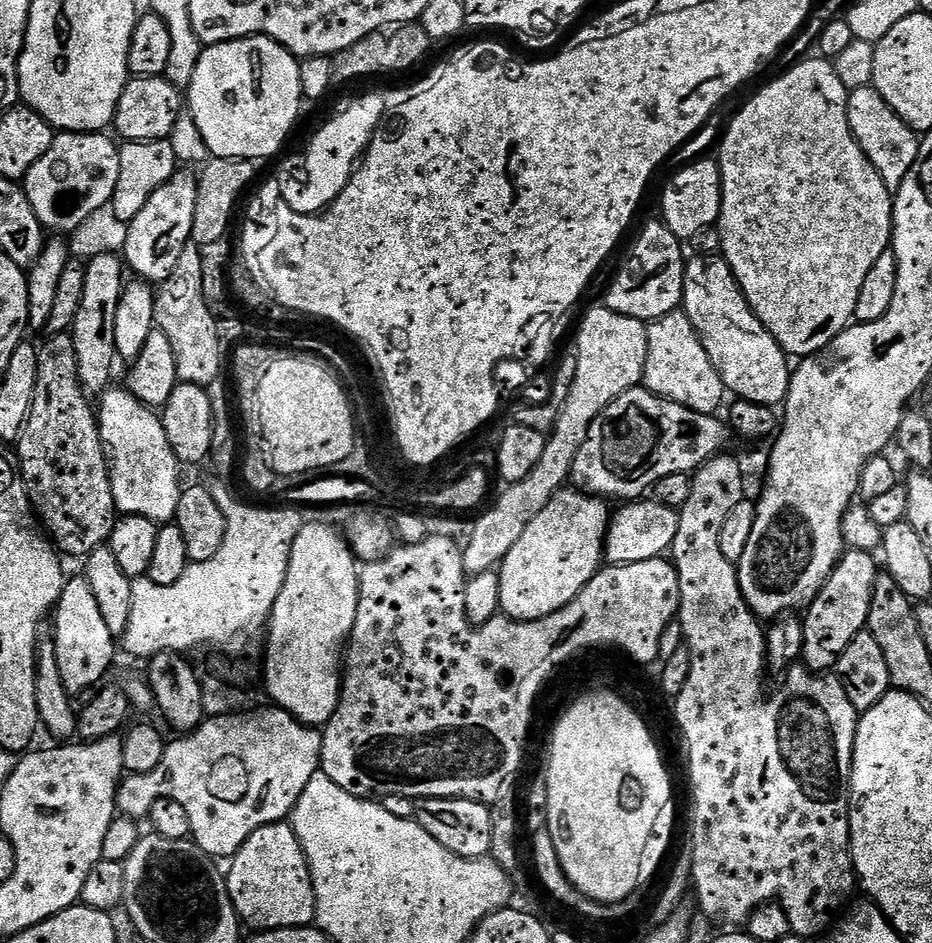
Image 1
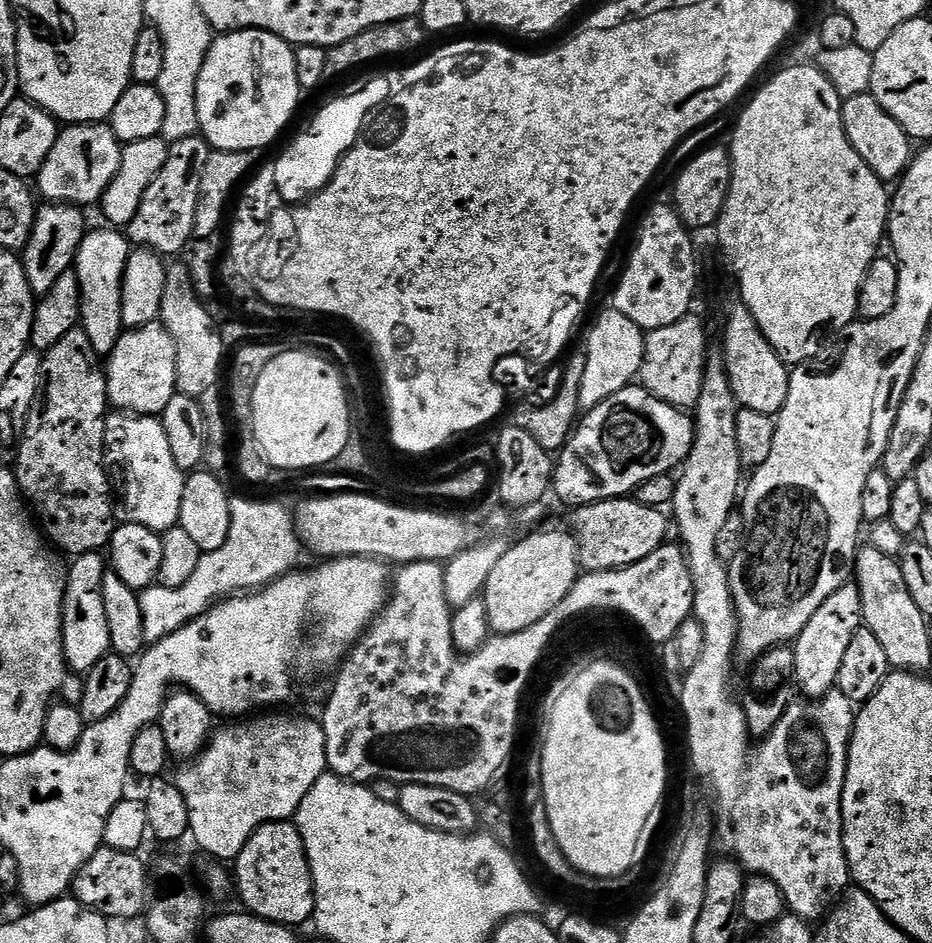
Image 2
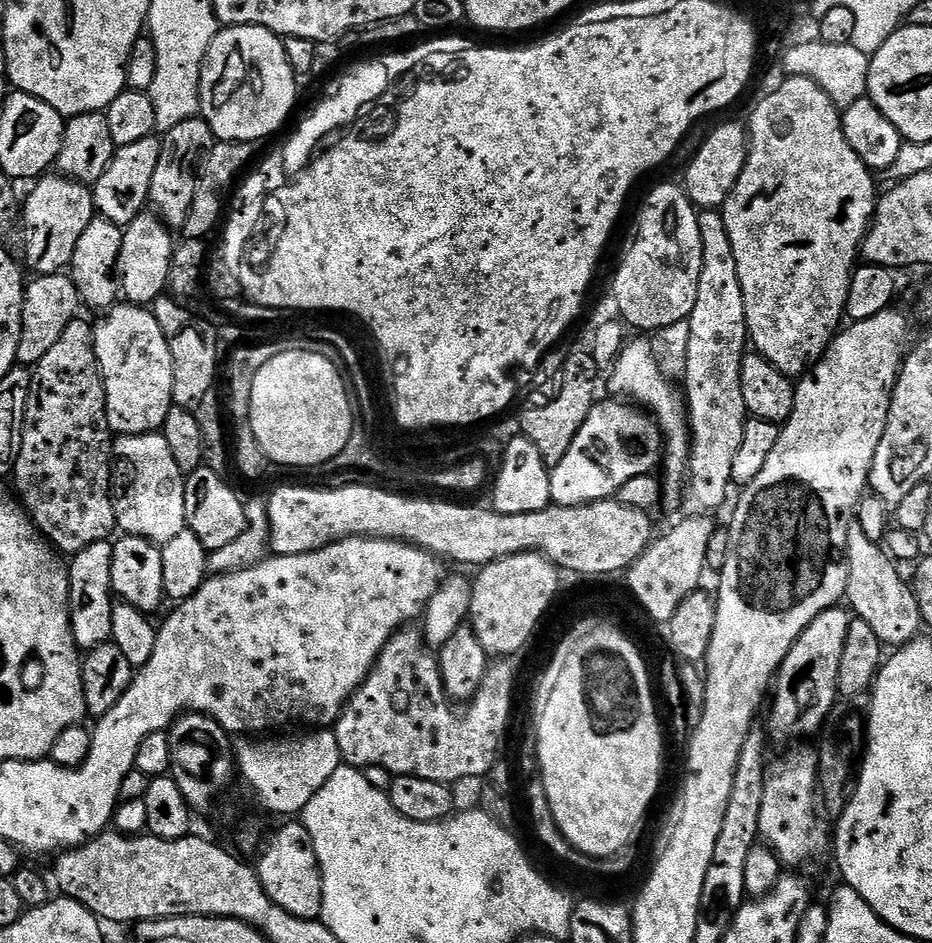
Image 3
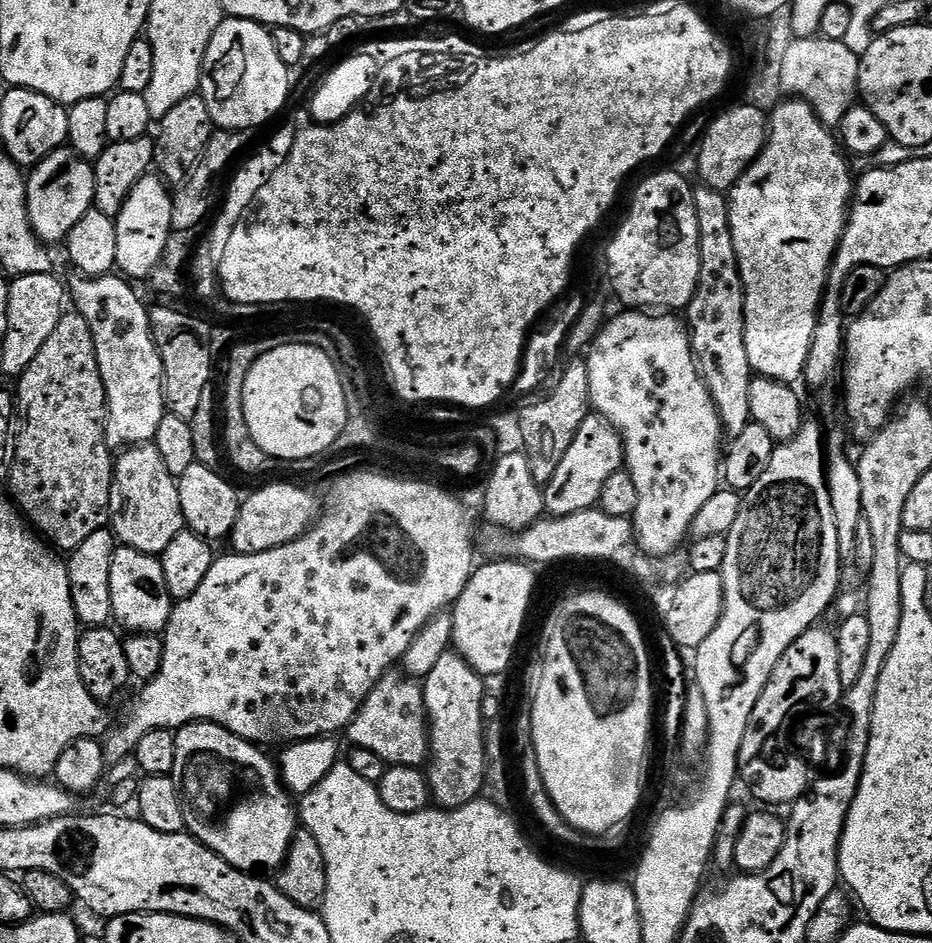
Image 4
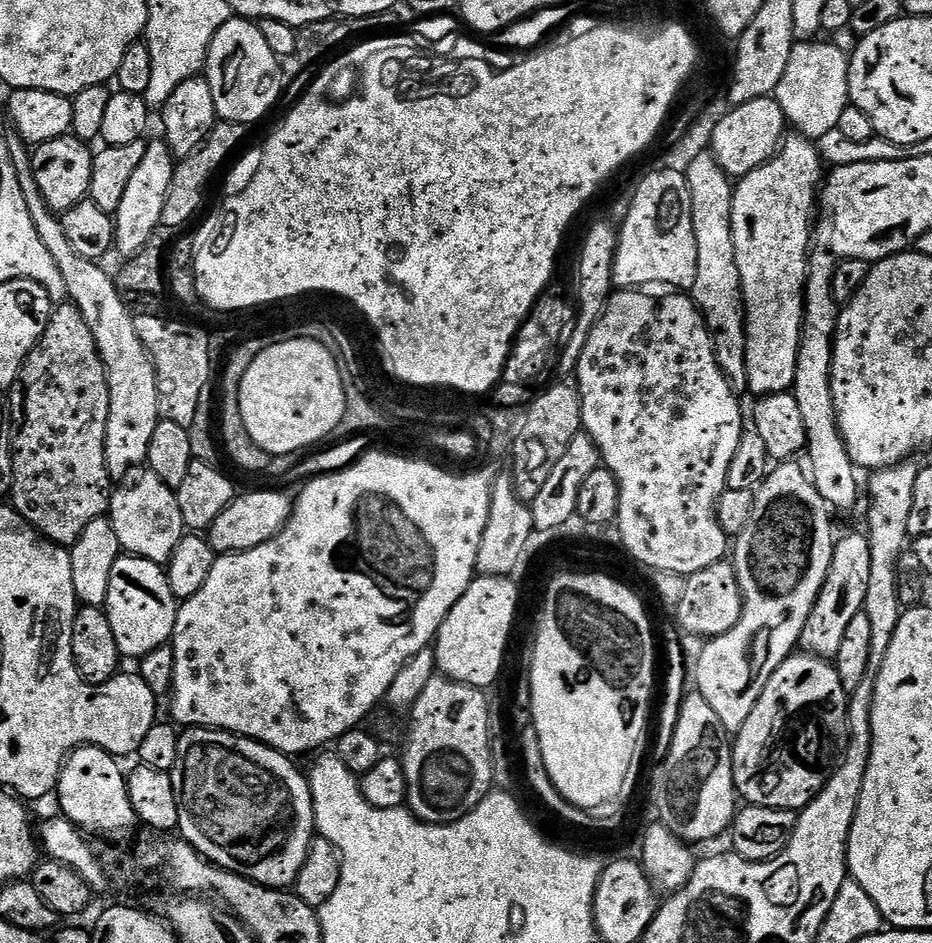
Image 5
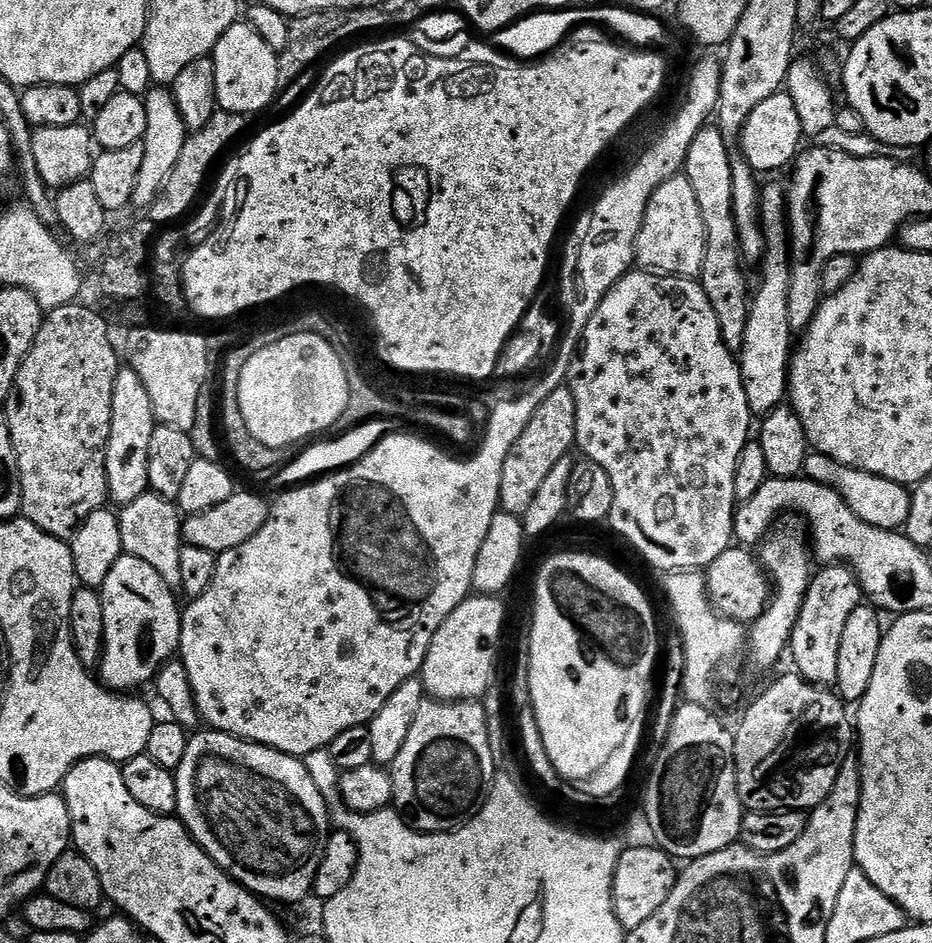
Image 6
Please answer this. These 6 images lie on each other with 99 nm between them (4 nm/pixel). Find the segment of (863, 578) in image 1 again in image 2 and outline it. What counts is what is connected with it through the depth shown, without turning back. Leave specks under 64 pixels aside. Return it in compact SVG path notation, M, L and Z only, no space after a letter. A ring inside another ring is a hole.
M855 583L843 584L822 606L810 622L800 631L800 635L794 641L794 677L795 687L800 687L799 695L804 698L819 698L836 688L838 670L842 666L842 657L850 646L850 638L862 626L862 602L860 592Z

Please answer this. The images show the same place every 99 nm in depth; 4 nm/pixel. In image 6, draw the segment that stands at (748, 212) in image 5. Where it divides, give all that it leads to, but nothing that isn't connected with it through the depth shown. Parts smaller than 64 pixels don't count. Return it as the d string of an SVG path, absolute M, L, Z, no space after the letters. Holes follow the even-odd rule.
M776 184L763 185L760 194L760 223L765 249L760 268L760 285L755 285L750 300L746 338L738 353L746 402L753 417L769 416L785 403L788 394L788 369L794 351L794 333L790 326L790 237L786 223L786 192Z

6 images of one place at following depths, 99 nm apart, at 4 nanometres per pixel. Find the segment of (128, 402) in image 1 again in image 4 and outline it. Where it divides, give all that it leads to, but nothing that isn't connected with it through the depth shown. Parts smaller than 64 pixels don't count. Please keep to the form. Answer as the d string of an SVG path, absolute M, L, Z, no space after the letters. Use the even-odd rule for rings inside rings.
M149 442L134 448L123 449L115 457L114 471L112 474L112 489L110 490L110 531L117 541L125 548L133 548L139 552L145 552L148 556L159 557L165 550L166 546L170 546L170 542L174 542L174 538L178 538L180 532L185 531L184 515L182 514L182 502L178 498L178 480L170 474L170 470L166 470L166 462L162 462L162 454L158 454L155 443Z

